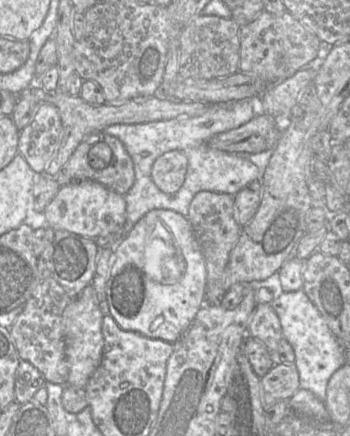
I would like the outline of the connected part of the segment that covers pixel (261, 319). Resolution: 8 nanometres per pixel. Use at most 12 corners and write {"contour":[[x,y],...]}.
{"contour":[[270,303],[256,304],[247,337],[263,343],[275,364],[283,338]]}

